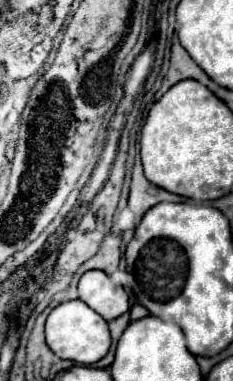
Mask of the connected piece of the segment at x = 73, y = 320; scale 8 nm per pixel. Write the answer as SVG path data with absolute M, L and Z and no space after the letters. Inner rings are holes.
M74 299L54 307L46 319L46 343L56 357L68 359L82 365L92 365L100 361L110 349L110 331L108 323L92 311L84 301Z

